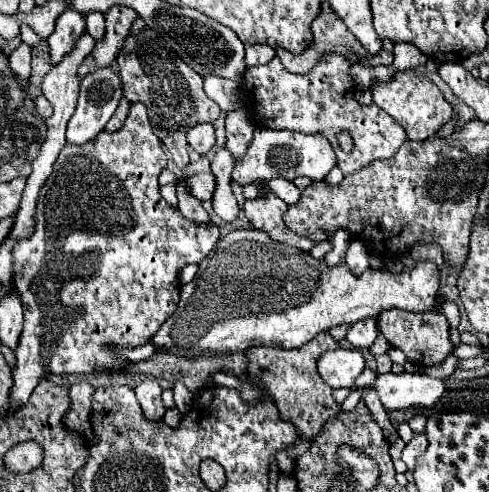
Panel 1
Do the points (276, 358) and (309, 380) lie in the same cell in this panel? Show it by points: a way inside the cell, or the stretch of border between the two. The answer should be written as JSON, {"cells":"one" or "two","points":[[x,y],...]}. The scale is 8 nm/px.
{"cells":"one","points":[[277,359]]}

